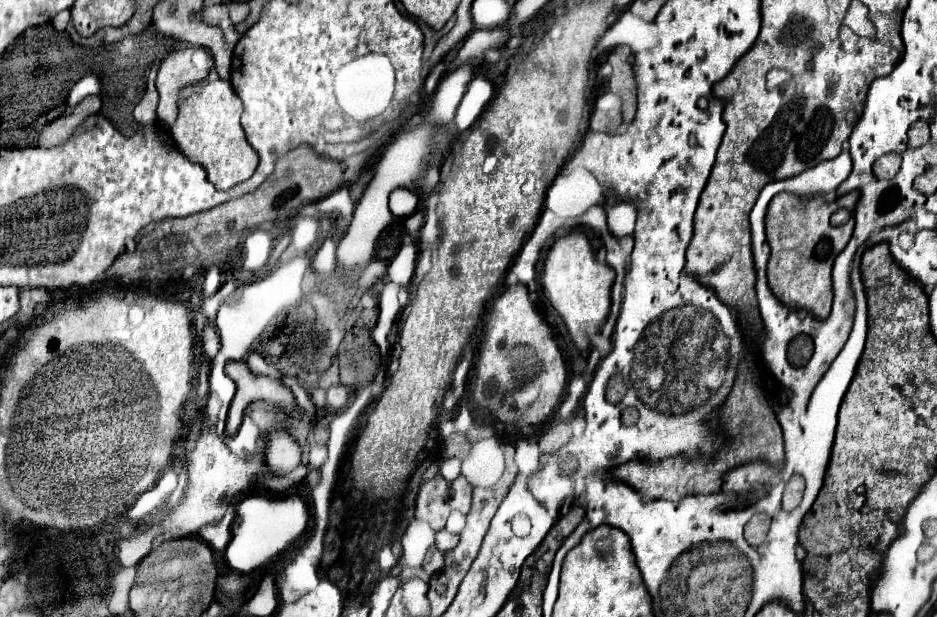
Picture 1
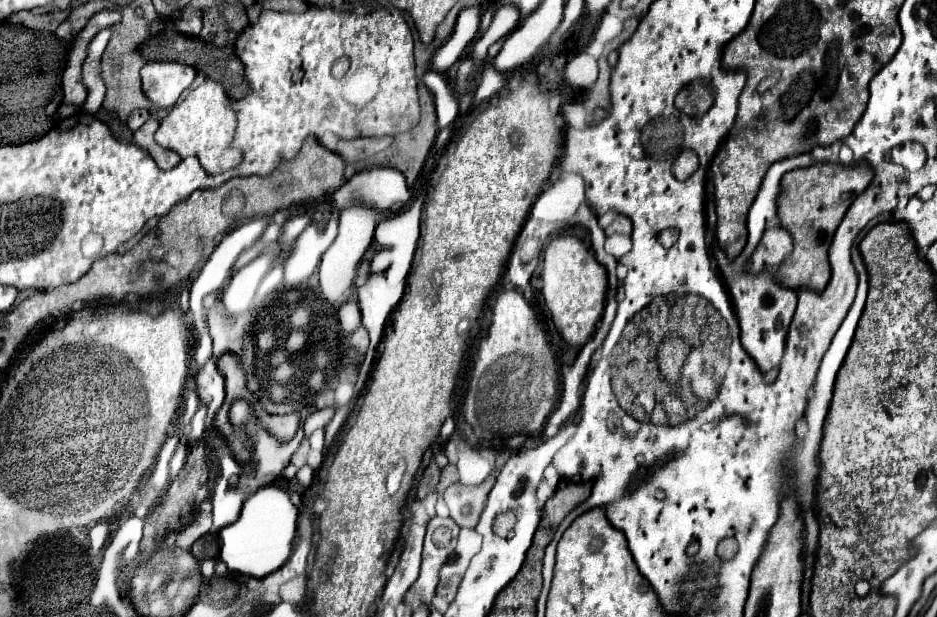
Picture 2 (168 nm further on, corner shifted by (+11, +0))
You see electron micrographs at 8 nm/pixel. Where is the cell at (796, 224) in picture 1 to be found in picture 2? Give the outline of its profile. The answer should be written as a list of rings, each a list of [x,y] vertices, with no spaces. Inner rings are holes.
[[[864,162],[848,166],[816,164],[810,168],[800,168],[784,174],[778,196],[778,222],[780,228],[784,228],[794,240],[792,254],[788,256],[788,260],[784,258],[780,268],[774,272],[776,280],[784,288],[790,290],[812,288],[814,292],[822,292],[826,288],[826,284],[830,282],[828,248],[850,204],[850,200],[842,202],[840,196],[844,192],[860,194],[870,184],[870,180],[872,180],[872,170]]]

